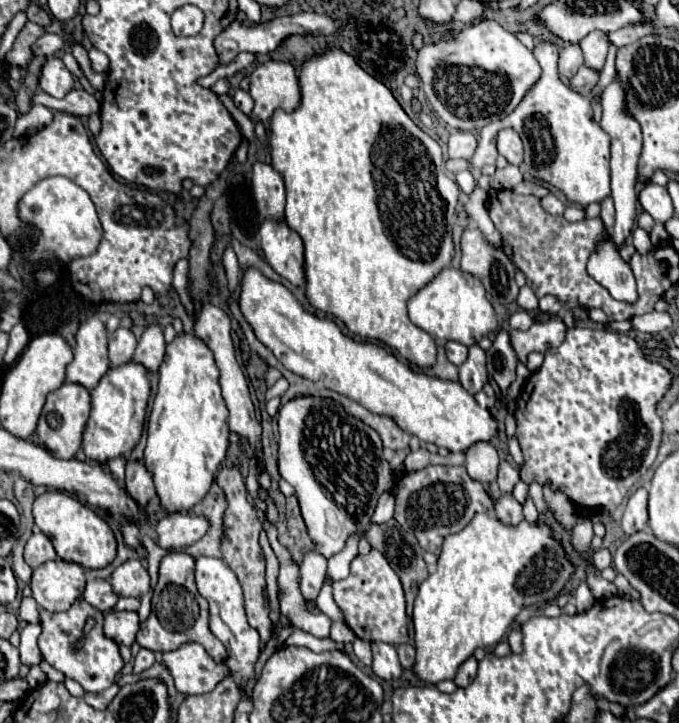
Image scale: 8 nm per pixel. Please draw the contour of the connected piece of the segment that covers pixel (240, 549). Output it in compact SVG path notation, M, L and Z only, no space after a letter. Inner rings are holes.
M221 468L217 476L219 486L227 494L229 508L225 512L225 536L221 542L221 550L225 556L225 562L231 566L231 570L237 574L239 584L245 594L245 612L249 618L249 624L259 632L261 636L261 646L265 646L271 638L271 618L269 618L269 594L267 594L267 584L265 584L265 556L259 546L259 532L261 532L261 522L263 522L263 512L255 508L251 496L245 490L245 484L241 480L241 474L237 468Z

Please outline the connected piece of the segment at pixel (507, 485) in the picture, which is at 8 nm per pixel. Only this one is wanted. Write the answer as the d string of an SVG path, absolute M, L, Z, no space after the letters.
M501 460L501 464L499 464L499 474L497 474L499 490L501 490L501 492L511 492L517 480L519 480L519 470L517 470L515 466L511 466L507 460Z

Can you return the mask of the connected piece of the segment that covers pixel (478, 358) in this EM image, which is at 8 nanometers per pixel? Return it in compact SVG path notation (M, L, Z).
M473 344L469 348L469 358L459 366L459 382L471 394L475 394L477 390L481 390L483 384L487 382L485 352L481 350L479 344Z

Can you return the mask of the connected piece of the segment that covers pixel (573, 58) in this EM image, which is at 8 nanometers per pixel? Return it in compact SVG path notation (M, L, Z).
M569 44L561 50L559 54L559 72L567 78L573 78L573 74L577 74L577 70L583 64L583 54L581 48L577 44Z

